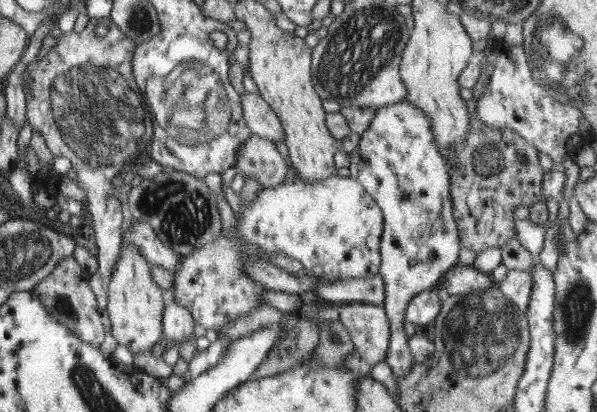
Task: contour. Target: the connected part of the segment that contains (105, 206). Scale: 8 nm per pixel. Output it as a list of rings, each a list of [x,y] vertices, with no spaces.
[[[90,18],[87,26],[82,32],[70,31],[68,33],[63,33],[57,36],[54,40],[51,40],[51,48],[48,52],[41,56],[41,58],[36,58],[23,72],[22,78],[24,78],[23,86],[28,86],[27,80],[30,80],[31,95],[27,96],[27,118],[32,132],[38,132],[45,139],[45,144],[51,151],[53,156],[65,156],[69,158],[72,162],[71,175],[76,181],[86,190],[86,206],[87,210],[92,214],[93,219],[93,232],[95,235],[95,244],[97,244],[97,262],[98,268],[97,272],[100,274],[101,278],[105,283],[109,282],[110,277],[114,273],[114,268],[118,258],[120,257],[122,251],[122,227],[123,227],[123,212],[121,211],[121,203],[119,202],[118,196],[115,193],[124,193],[126,188],[123,183],[123,176],[132,170],[135,166],[143,166],[145,163],[151,161],[151,147],[149,148],[152,136],[154,135],[153,124],[152,124],[152,114],[147,106],[146,98],[141,90],[137,87],[137,81],[135,80],[132,71],[132,58],[134,57],[134,50],[136,49],[136,44],[134,40],[131,40],[115,23],[108,23],[109,32],[105,37],[97,38],[95,34],[95,26],[97,22],[109,22],[106,19]]]

